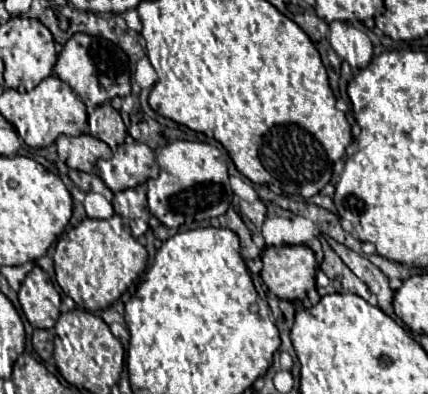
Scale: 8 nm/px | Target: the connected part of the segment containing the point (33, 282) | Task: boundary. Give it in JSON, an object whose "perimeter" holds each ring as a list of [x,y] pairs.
{"perimeter":[[[35,264],[19,290],[19,304],[33,328],[53,328],[59,318],[61,296],[49,276]]]}

